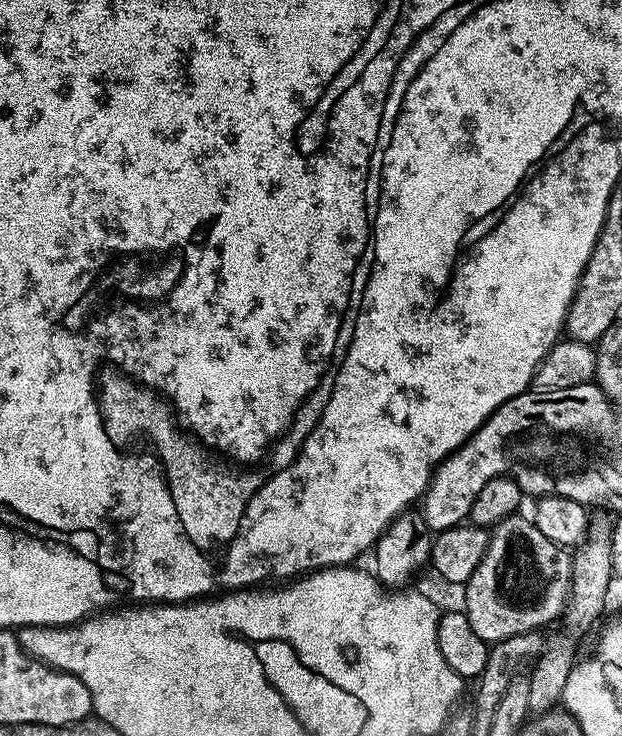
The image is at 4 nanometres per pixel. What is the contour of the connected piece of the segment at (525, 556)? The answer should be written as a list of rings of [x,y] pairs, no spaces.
[[[524,514],[507,516],[501,524],[491,529],[486,554],[482,562],[478,562],[478,570],[474,570],[467,584],[463,585],[462,592],[463,611],[468,613],[470,626],[474,626],[474,634],[478,634],[478,638],[495,642],[544,630],[547,624],[555,620],[557,623],[568,606],[568,595],[572,592],[572,556],[569,549],[550,542],[550,538],[546,538],[546,534],[542,534],[542,530],[538,530],[536,523],[529,517],[527,520]]]

